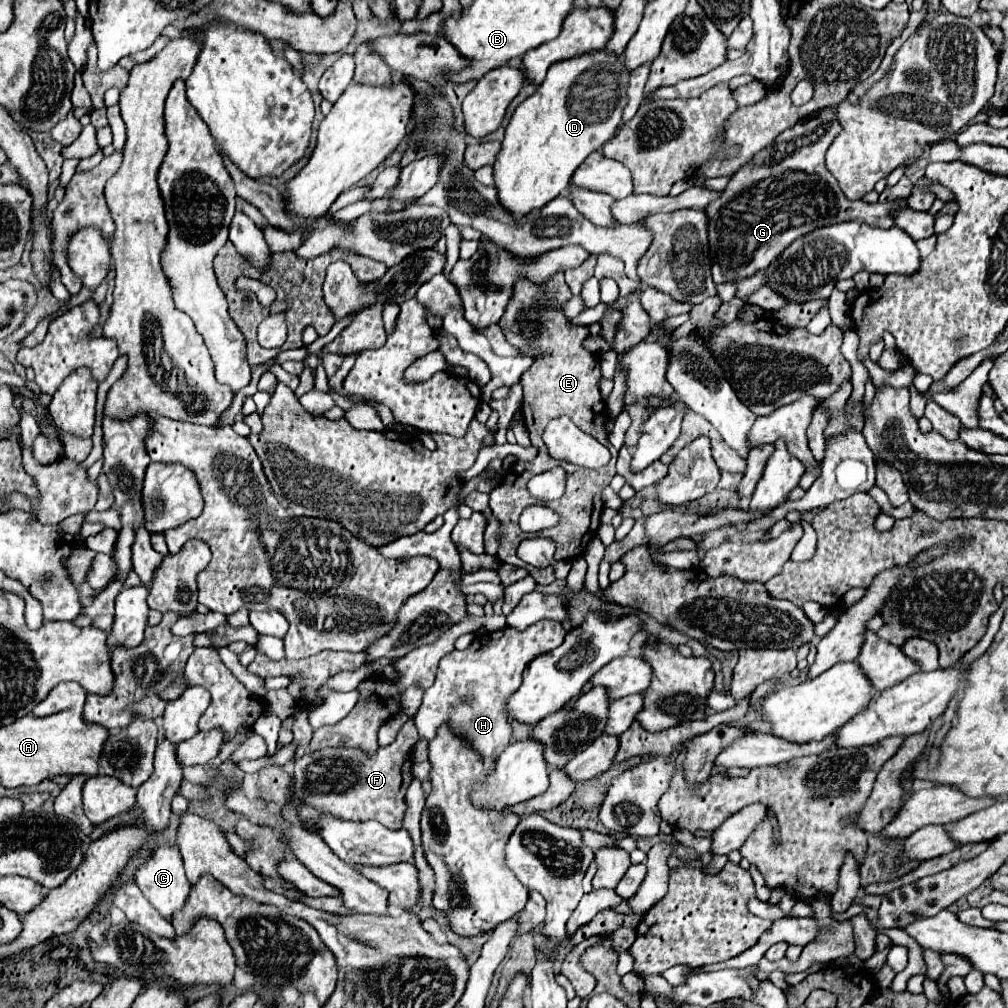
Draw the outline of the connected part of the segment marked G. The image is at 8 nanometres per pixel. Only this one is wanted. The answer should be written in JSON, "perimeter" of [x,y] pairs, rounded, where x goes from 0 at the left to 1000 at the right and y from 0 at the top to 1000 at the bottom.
{"perimeter":[[[819,106],[813,112],[808,112],[800,120],[790,122],[786,128],[780,128],[768,140],[764,146],[756,148],[740,166],[736,166],[730,174],[726,174],[722,186],[718,188],[716,195],[700,207],[704,213],[704,253],[706,253],[706,275],[708,281],[718,281],[718,279],[728,279],[728,277],[738,277],[744,275],[746,271],[760,267],[764,259],[774,253],[784,241],[788,241],[792,235],[802,233],[808,227],[837,221],[837,219],[857,219],[857,213],[867,215],[867,223],[873,227],[883,227],[887,219],[881,213],[881,203],[867,203],[863,207],[857,205],[857,199],[843,199],[827,174],[819,168],[817,154],[825,140],[833,134],[835,124],[829,114],[829,106]]]}

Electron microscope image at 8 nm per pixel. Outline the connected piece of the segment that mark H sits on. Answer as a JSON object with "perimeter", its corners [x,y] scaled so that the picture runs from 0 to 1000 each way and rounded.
{"perimeter":[[[538,614],[538,616],[526,620],[522,626],[510,626],[510,624],[502,622],[498,626],[474,630],[470,634],[470,638],[466,638],[464,644],[448,646],[446,650],[438,652],[438,656],[435,660],[433,676],[427,684],[421,686],[419,699],[417,699],[415,707],[411,709],[411,719],[415,723],[415,731],[421,735],[427,735],[427,733],[431,733],[435,721],[444,719],[446,725],[450,725],[450,729],[454,729],[456,733],[466,737],[466,741],[474,749],[492,753],[498,747],[498,743],[508,737],[508,711],[502,707],[502,697],[504,697],[504,691],[508,688],[512,688],[512,684],[516,682],[518,666],[534,650],[552,644],[560,636],[560,630],[562,630],[562,626],[554,616]]]}

